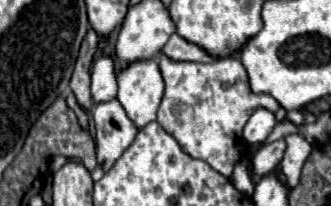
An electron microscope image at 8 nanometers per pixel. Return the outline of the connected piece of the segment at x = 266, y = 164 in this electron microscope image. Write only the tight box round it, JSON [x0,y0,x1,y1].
[250,140,286,176]

